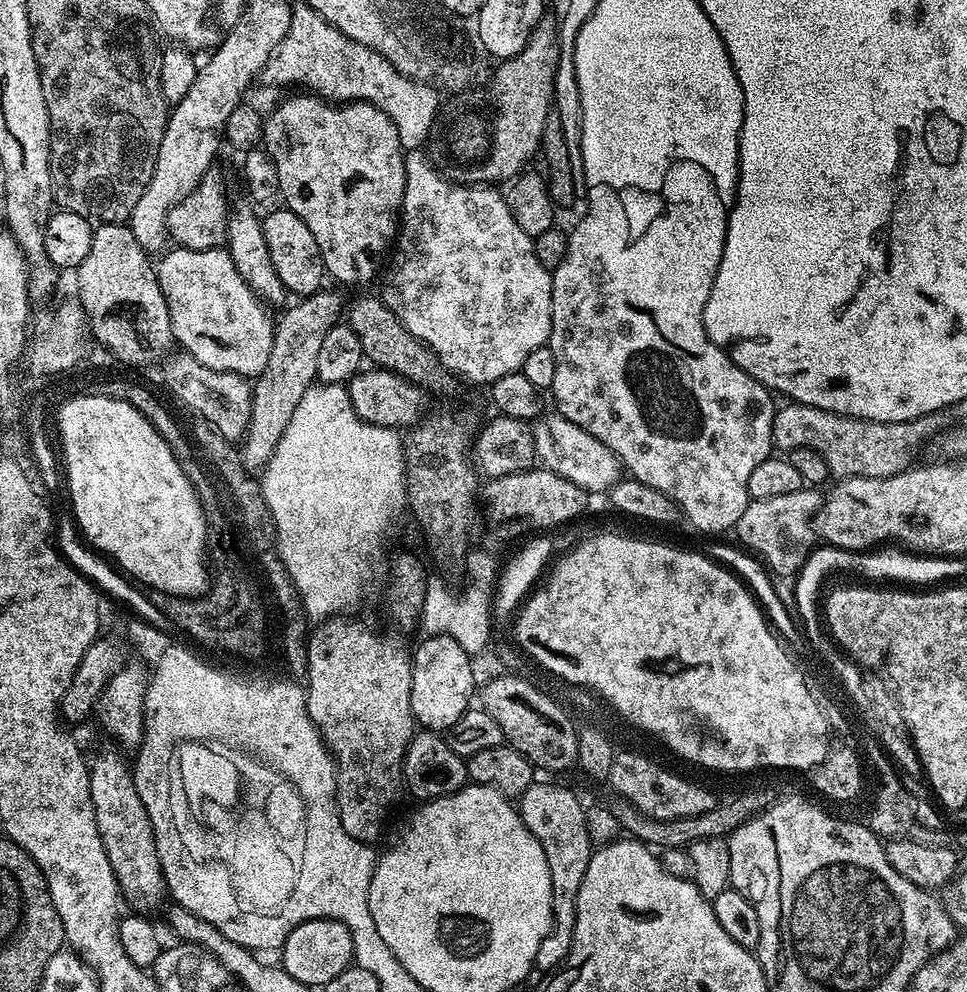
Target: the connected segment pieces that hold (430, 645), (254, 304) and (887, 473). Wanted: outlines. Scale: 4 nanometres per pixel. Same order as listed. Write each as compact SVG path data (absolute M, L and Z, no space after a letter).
M425 635L423 639L416 652L414 648L411 653L410 710L421 729L444 734L473 703L478 688L478 680L476 684L472 673L473 657L452 636Z
M176 246L173 249L173 252L163 253L165 256L161 258L160 264L158 260L156 276L170 310L175 343L202 362L202 366L210 366L216 372L233 372L245 378L257 377L266 364L271 348L274 320L268 317L269 309L252 291L242 274L234 270L234 262L224 248L190 250Z
M788 402L777 407L772 443L777 449L787 450L806 446L818 450L826 458L826 466L833 477L857 476L858 478L890 478L902 474L917 463L916 447L924 444L935 432L944 428L944 412L931 412L916 420L897 424L863 420L853 416L840 416L814 406Z

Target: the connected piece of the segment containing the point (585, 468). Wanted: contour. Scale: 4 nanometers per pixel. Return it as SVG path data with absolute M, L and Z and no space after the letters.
M552 410L541 415L540 419L531 425L531 430L537 461L554 474L574 482L574 486L578 486L583 492L607 494L621 480L622 465L610 450L610 446L598 442L594 434L586 434L582 426L574 426L570 418Z

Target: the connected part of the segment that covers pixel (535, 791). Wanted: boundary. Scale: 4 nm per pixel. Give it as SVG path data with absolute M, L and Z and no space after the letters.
M533 782L524 793L518 797L518 811L522 822L538 838L538 846L542 846L542 854L546 854L546 866L550 866L550 890L552 891L552 930L549 936L542 938L542 946L538 946L535 966L546 974L561 967L572 949L574 926L576 925L576 899L578 890L582 890L582 878L586 878L586 866L590 866L590 858L594 845L587 833L585 805L568 788L560 784L540 784Z

